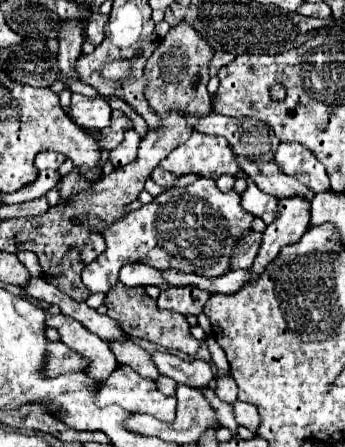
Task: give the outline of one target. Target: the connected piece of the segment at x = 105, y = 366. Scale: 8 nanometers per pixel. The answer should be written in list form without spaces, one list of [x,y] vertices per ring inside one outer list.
[[[45,308],[43,312],[47,318],[47,326],[59,332],[61,342],[69,348],[75,348],[75,352],[83,352],[83,356],[91,360],[91,368],[87,368],[89,376],[103,382],[117,368],[117,360],[109,348],[109,342],[103,342],[99,336],[91,334],[81,322],[65,314],[51,314],[49,308]]]

